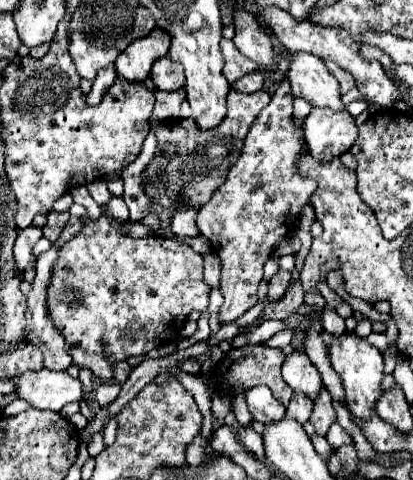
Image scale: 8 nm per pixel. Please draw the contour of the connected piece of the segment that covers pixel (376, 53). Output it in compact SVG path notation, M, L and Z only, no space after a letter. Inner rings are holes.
M361 45L361 53L363 53L363 57L367 57L367 59L377 59L377 61L385 67L385 71L387 71L389 75L393 75L393 71L391 71L393 61L391 61L383 51L379 51L379 49L375 49L375 47L369 47L369 45Z

